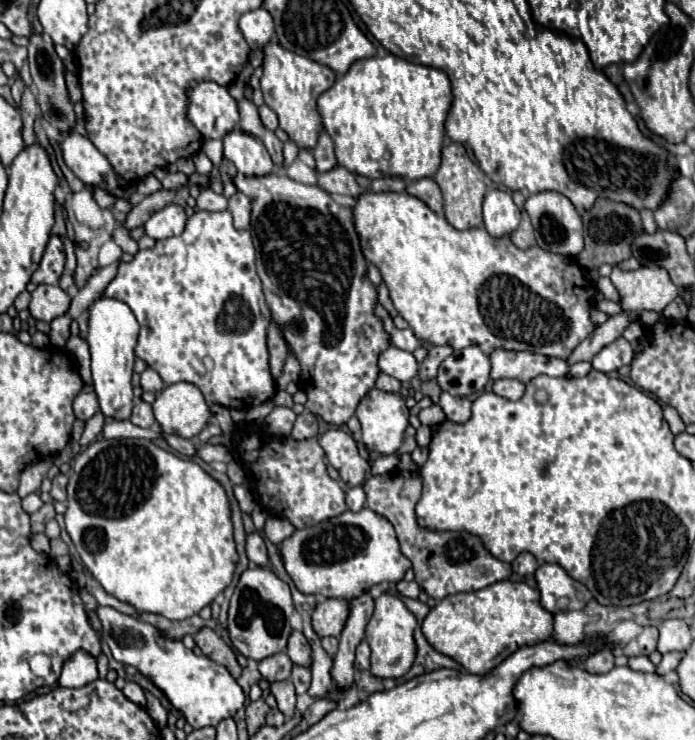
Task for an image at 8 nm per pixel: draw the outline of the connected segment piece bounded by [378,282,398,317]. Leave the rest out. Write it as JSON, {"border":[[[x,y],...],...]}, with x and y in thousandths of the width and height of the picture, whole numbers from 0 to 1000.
{"border":[[[550,381],[544,389],[544,407],[554,416],[558,418],[558,423],[564,426],[564,428],[570,428],[573,426],[573,420],[567,418],[567,412],[561,404],[558,389],[554,382]]]}

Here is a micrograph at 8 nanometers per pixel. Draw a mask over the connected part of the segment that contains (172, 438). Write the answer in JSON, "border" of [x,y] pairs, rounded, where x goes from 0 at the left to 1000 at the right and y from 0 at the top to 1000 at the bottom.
{"border":[[[236,588],[236,591],[239,591],[239,596],[242,596],[242,601],[250,604],[256,612],[271,615],[271,618],[279,618],[279,615],[282,615],[282,601],[279,601],[279,596],[262,593],[262,591],[256,591],[256,588]]]}

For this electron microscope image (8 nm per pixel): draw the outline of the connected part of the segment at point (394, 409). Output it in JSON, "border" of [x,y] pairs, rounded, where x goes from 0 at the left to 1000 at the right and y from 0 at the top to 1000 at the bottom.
{"border":[[[544,523],[529,528],[512,553],[521,572],[521,596],[532,609],[564,615],[581,593],[587,574],[587,550],[573,531],[558,531]]]}

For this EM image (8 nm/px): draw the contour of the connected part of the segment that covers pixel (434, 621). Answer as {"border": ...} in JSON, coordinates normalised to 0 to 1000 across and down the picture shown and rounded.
{"border":[[[719,785],[679,801],[639,807],[607,842],[616,869],[656,891],[671,907],[696,912],[734,888],[745,874],[774,872],[794,861],[794,828],[777,818],[777,801],[757,788]]]}

